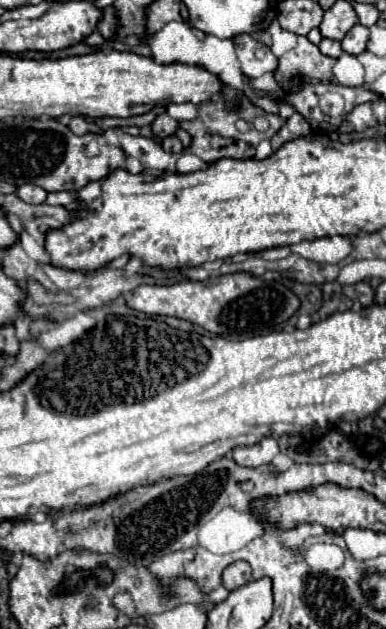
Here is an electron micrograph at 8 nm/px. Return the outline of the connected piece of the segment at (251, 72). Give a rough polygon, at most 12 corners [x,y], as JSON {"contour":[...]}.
{"contour":[[249,34],[233,42],[247,78],[275,72],[279,60]]}

